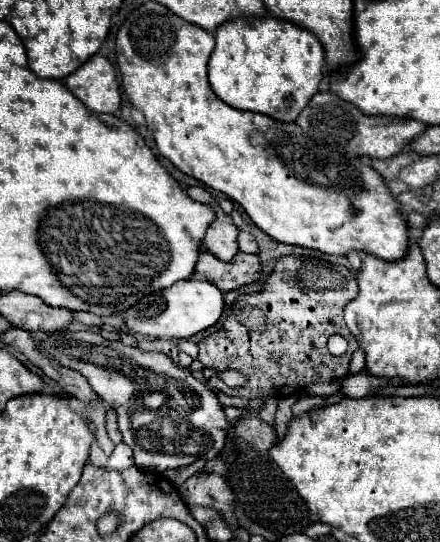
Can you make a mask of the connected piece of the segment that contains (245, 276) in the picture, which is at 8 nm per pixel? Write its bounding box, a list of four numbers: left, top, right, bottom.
[197,251,263,293]

